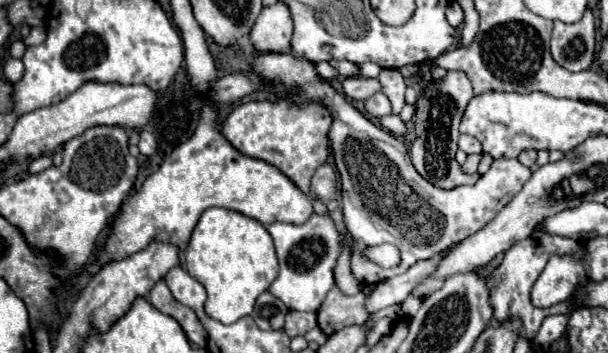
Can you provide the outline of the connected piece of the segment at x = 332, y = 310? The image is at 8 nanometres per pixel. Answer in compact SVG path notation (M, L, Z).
M336 285L330 289L318 311L318 325L326 335L334 335L336 331L350 325L362 325L366 319L368 311L364 293L348 297Z

